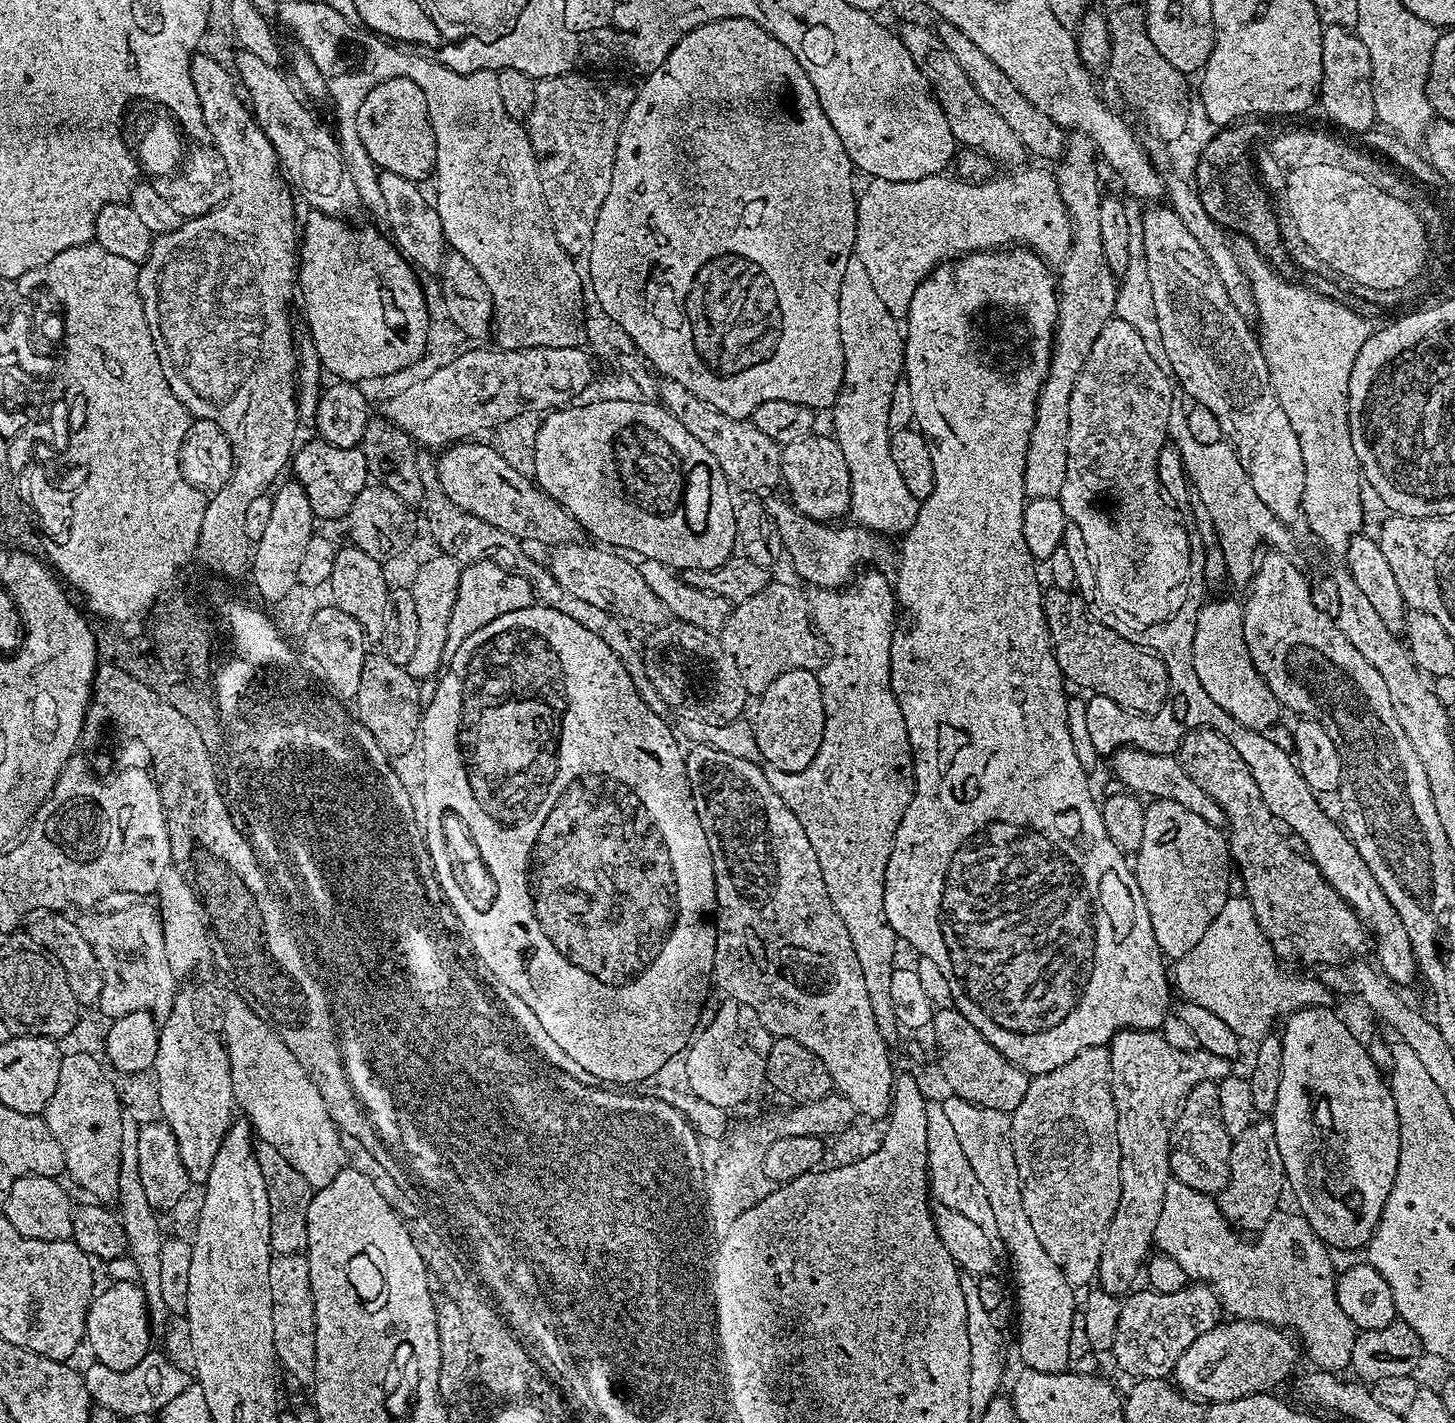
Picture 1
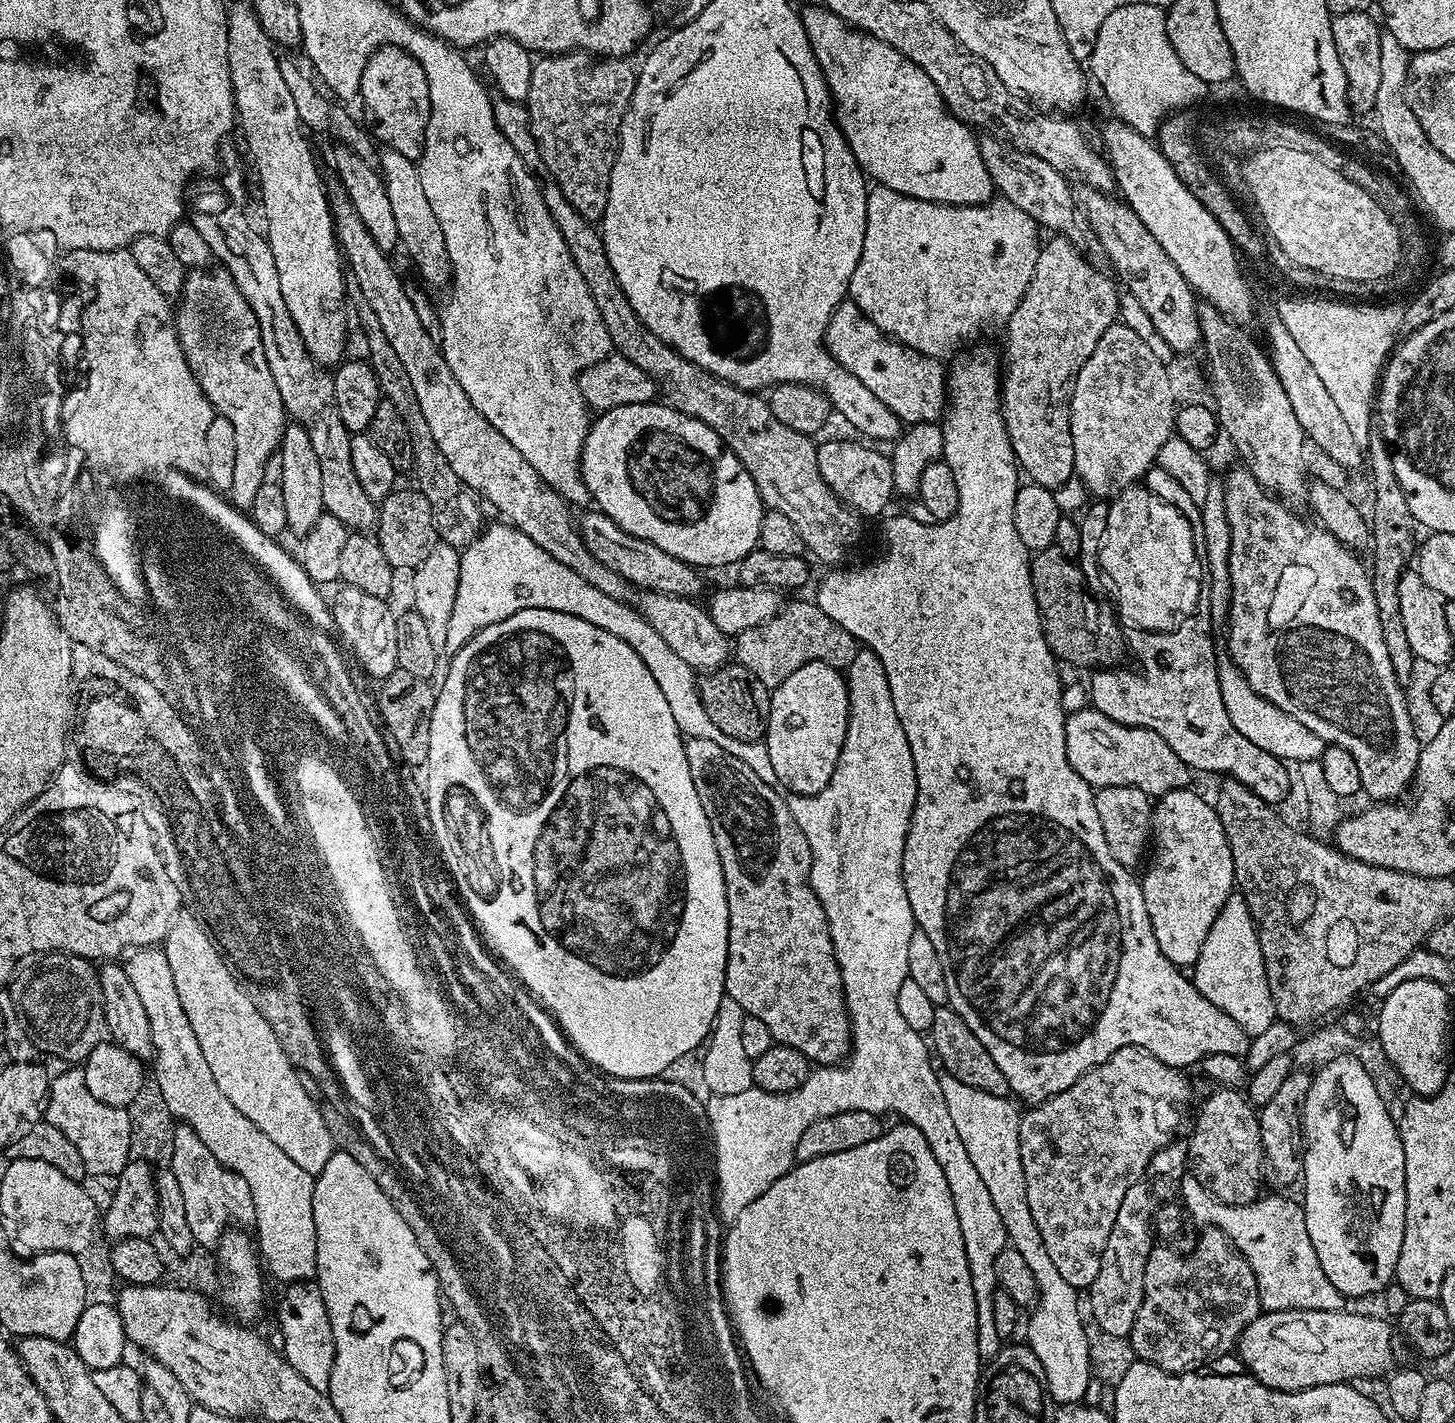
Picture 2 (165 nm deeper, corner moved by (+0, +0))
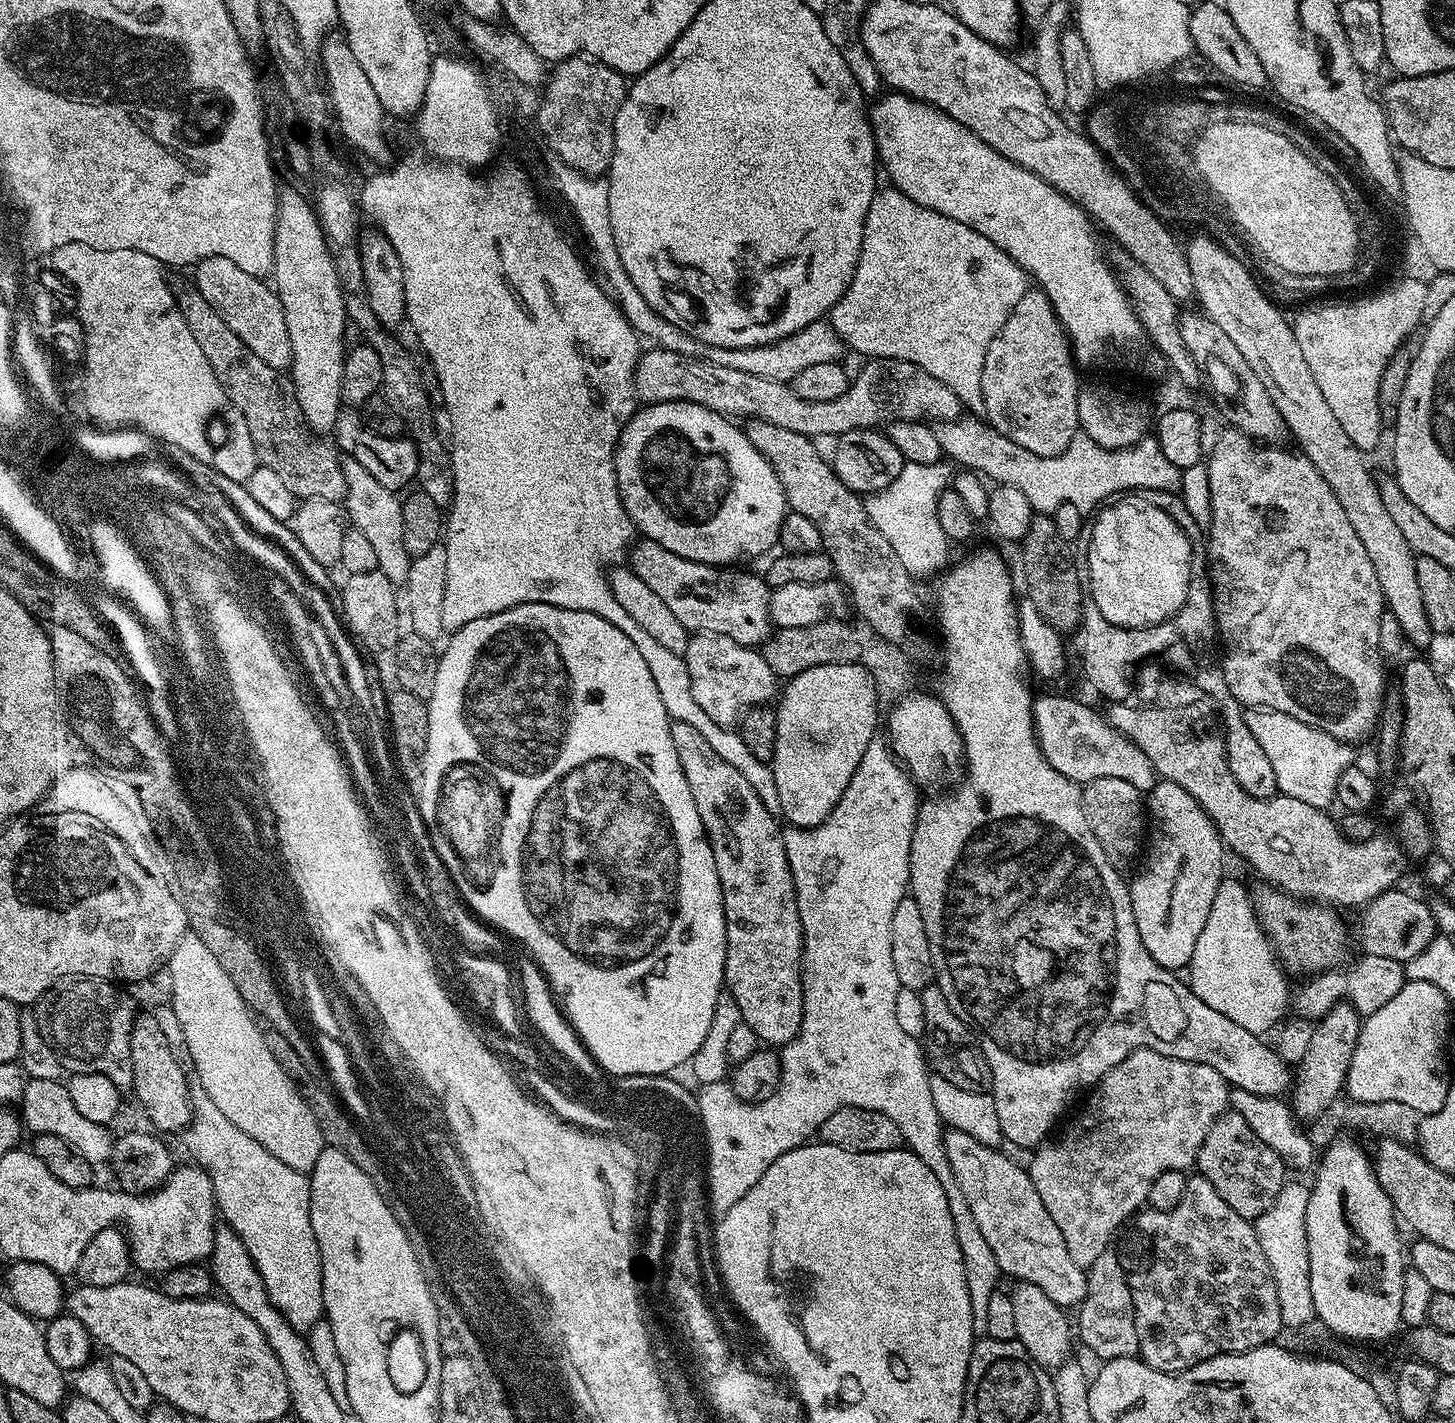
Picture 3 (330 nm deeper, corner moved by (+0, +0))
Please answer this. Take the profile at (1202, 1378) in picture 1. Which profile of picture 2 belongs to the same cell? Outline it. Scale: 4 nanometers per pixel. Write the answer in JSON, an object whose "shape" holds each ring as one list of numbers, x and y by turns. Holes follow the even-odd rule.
{"shape":[[1282,1308,1278,1312,1261,1311,1260,1315,1254,1318,1254,1322,1250,1322,1246,1330,1242,1330,1239,1340,1234,1345,1235,1351,1245,1369,1254,1378,1258,1378,1258,1382,1283,1392,1300,1392,1304,1388,1314,1386,1360,1382,1356,1380,1368,1380,1371,1376,1383,1377,1391,1373,1397,1363,1397,1337,1394,1335,1393,1325,1391,1328,1387,1319,1379,1320,1376,1316,1363,1316,1360,1312,1348,1311,1331,1312,1309,1308]]}

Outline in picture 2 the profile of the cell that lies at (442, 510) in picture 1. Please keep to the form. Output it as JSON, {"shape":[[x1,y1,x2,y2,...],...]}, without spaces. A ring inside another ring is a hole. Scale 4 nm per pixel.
{"shape":[[367,306,361,307,360,324,364,327,365,338,368,339,366,359,376,371,383,399,394,402,398,414,402,414,402,422,406,422,406,430,410,430,412,468,414,473,416,472,417,480,415,483,426,498,426,502,430,502,436,523,436,535,443,543,463,550,474,543,482,531,480,508,476,505,478,497,465,486,462,478,458,478,458,474,454,474,450,462,446,462,442,450,438,450,438,442,434,442,434,437,430,434,430,426,418,406,418,397,414,394,414,386,410,386,406,369,402,367,402,361,398,358,397,352,391,348,390,342,386,342,386,334,382,334,378,314,374,314,374,310,370,310]]}

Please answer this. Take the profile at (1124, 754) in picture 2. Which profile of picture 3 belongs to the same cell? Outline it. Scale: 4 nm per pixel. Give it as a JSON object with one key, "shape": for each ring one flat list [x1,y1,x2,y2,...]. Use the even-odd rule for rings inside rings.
{"shape":[[1037,695,1032,702,1032,728,1036,731,1036,740,1040,743,1042,754,1050,766,1066,780,1071,780,1083,786,1094,778,1122,778,1122,782,1130,782,1142,794,1152,791,1158,779,1154,766,1130,738,1126,738,1117,728,1113,728,1110,721,1100,716,1088,704,1075,700,1072,696,1040,696]]}

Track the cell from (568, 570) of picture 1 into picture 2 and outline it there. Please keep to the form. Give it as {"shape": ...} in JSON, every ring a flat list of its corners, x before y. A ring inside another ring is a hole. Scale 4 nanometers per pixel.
{"shape":[[644,592,641,595,638,612,646,618,659,636,666,641,666,646,689,664,693,670,707,674,713,668,723,668,730,660,730,640,710,618,707,607,696,605,695,599,687,596,671,596,661,592]]}

